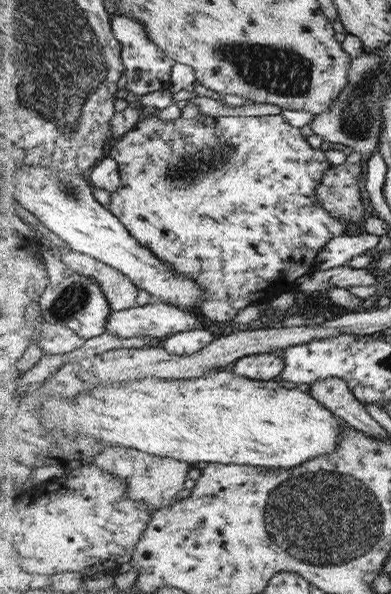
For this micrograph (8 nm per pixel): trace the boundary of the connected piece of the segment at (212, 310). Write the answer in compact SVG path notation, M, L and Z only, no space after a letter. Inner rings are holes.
M148 109L144 112L143 120L141 120L139 126L110 147L109 156L119 161L124 183L119 191L113 194L110 209L126 223L126 227L131 231L131 234L134 234L143 246L154 250L159 258L168 262L172 268L176 268L180 274L186 274L194 278L206 290L206 297L204 301L198 304L198 310L202 311L202 314L208 316L210 320L229 322L233 318L237 318L239 312L245 310L247 306L251 306L252 303L266 303L282 292L295 293L297 288L295 278L304 274L311 274L317 270L314 263L317 253L321 252L321 249L325 248L325 245L332 238L349 236L349 230L346 230L346 222L340 220L338 216L331 216L330 211L326 210L318 196L318 183L321 182L323 173L330 169L332 164L327 162L323 152L313 152L313 148L307 144L307 138L301 134L301 130L291 126L279 114L257 117L223 116L222 118L213 116L209 118L207 114L199 114L193 119L180 117L177 120L167 121L159 118L157 110ZM189 130L193 134L195 146L199 148L197 152L189 150Z

